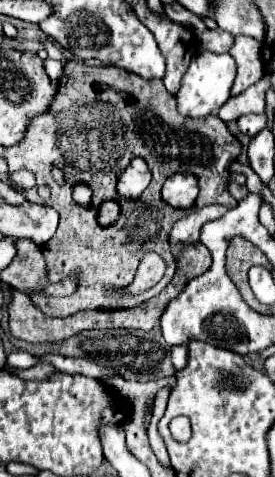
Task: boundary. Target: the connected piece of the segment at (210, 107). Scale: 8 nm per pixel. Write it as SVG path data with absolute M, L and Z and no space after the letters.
M200 51L192 59L186 75L182 77L182 87L176 93L178 111L186 117L216 115L218 109L230 99L230 87L232 87L234 77L236 77L236 63L232 61L232 57L228 53L216 55L210 51Z

